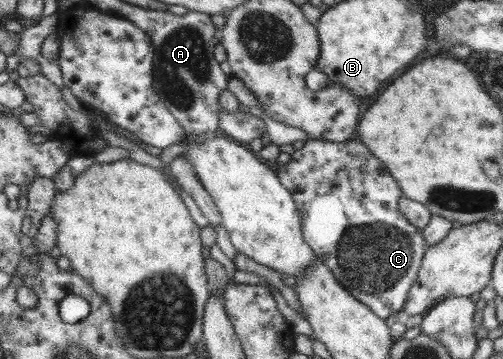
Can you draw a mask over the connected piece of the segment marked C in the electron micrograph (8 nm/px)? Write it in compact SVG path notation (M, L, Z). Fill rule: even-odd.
M354 135L346 142L306 140L303 148L277 172L301 211L302 232L307 244L314 250L316 258L331 269L342 288L366 304L379 318L386 319L399 312L416 280L427 244L421 230L409 224L399 211L398 202L403 194L389 169Z

